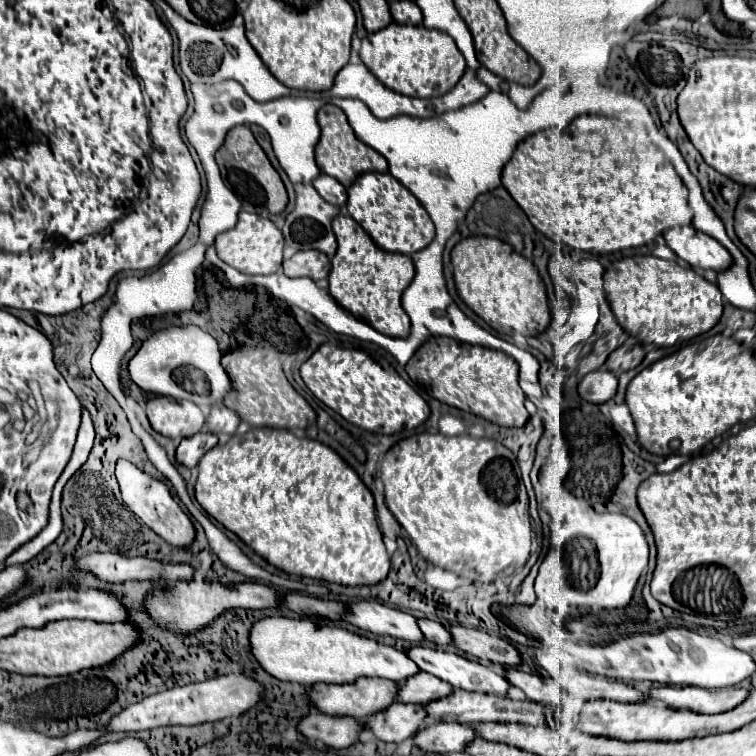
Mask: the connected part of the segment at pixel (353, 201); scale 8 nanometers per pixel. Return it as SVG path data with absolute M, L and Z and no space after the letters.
M367 172L347 190L347 212L373 238L379 248L399 254L415 254L435 238L435 226L419 200L391 174Z

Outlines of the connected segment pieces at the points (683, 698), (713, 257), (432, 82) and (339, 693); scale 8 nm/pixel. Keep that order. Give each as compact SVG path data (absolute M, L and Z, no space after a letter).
M659 686L649 690L651 700L661 700L671 708L687 708L699 714L721 714L733 710L749 696L745 688L691 688L691 686Z
M675 226L663 232L667 246L693 268L721 272L731 266L731 254L715 238L693 226Z
M397 22L369 34L363 40L361 60L387 88L417 98L435 98L447 94L467 68L463 54L459 48L455 48L455 42L445 32L423 28L421 24L411 26Z
M359 678L351 684L315 684L309 692L309 698L319 712L337 714L337 716L353 716L353 718L365 720L367 716L373 716L375 712L387 710L391 704L395 704L397 702L395 692L399 692L399 684L393 680Z

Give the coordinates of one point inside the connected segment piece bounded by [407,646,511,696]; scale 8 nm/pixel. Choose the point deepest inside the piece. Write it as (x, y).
(469, 675)

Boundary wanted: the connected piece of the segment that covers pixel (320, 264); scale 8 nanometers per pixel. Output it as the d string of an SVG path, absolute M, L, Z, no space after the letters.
M297 252L283 262L283 272L287 276L309 276L311 280L323 280L329 276L329 258L323 252Z

